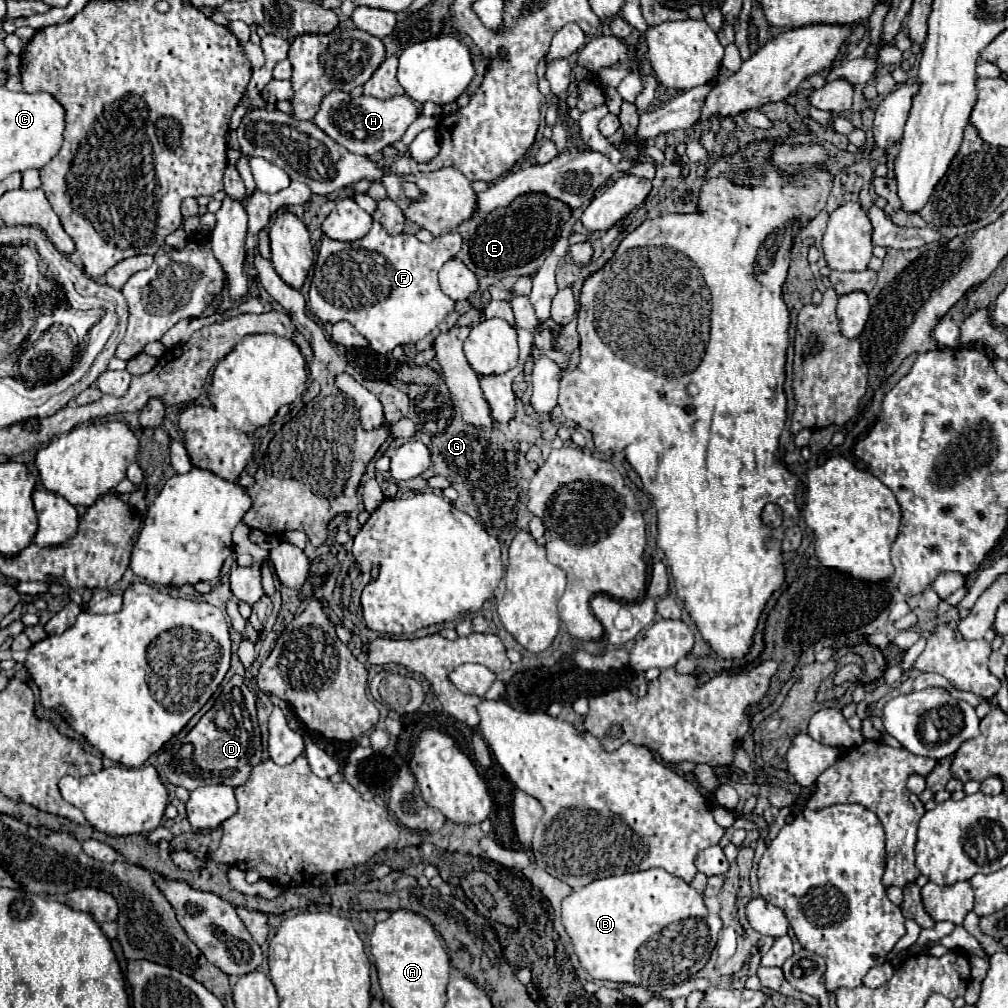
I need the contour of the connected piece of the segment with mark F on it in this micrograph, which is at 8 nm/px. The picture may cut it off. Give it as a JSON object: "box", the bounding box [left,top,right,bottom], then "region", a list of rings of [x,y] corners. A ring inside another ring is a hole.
{"box":[309,222,463,354],"region":[[[373,222],[369,234],[355,242],[339,242],[323,236],[309,290],[311,312],[321,322],[335,324],[339,320],[347,320],[369,340],[369,346],[379,354],[387,354],[395,346],[417,342],[435,326],[439,326],[455,308],[455,302],[441,290],[437,274],[441,266],[461,250],[461,244],[463,238],[459,232],[447,232],[425,244],[419,242],[413,234],[391,236],[379,222]]]}

